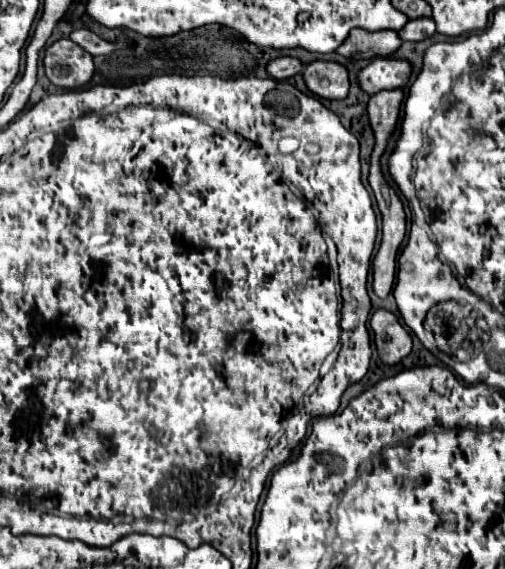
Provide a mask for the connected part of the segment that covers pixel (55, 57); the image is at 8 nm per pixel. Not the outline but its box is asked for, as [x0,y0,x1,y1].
[45,39,95,89]

